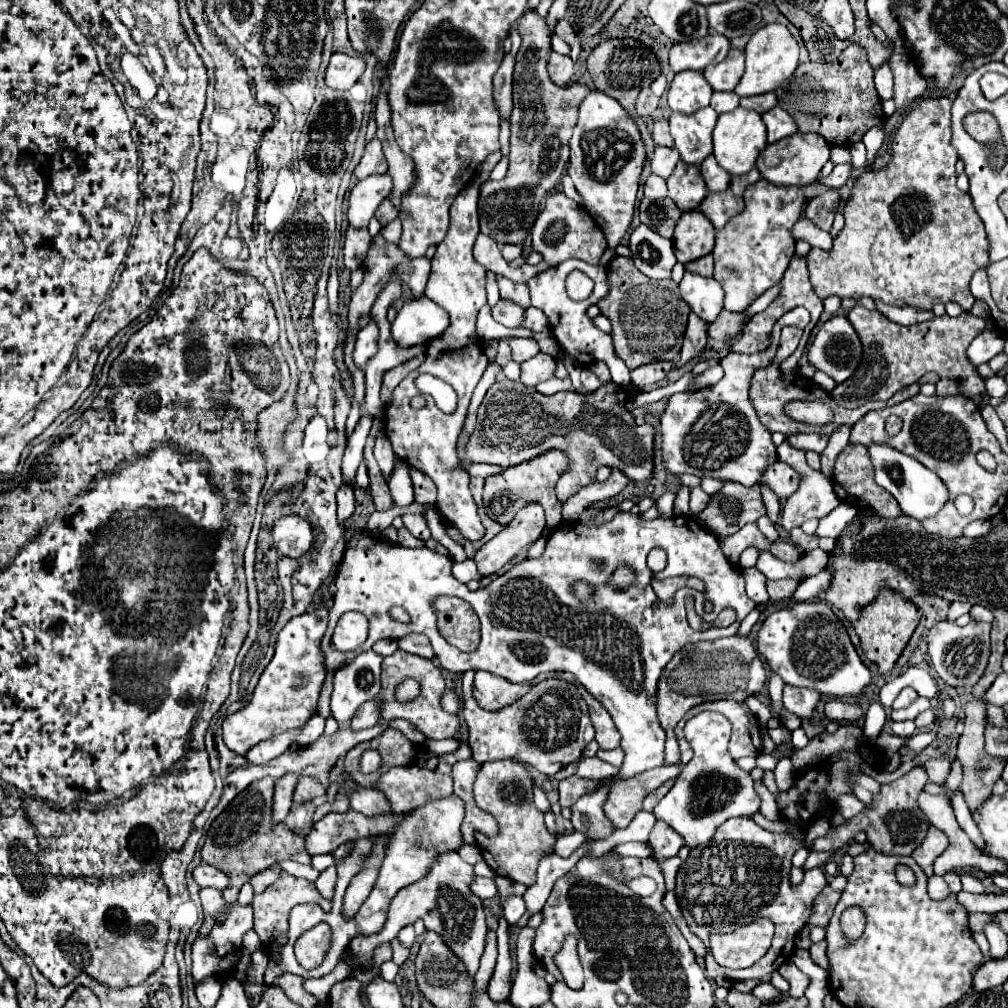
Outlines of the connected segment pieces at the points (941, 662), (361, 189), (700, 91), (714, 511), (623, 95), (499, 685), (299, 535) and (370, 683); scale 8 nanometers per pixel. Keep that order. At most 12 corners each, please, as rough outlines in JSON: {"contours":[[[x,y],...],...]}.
{"contours":[[[941,620],[927,636],[937,676],[969,690],[991,654],[989,622]],[[389,174],[359,180],[347,208],[353,228],[367,228],[391,194]],[[701,72],[675,74],[667,92],[673,112],[705,108],[713,88]],[[723,482],[695,518],[735,534],[765,514],[759,486]],[[635,38],[601,40],[587,58],[597,90],[629,116],[659,72]],[[487,670],[475,672],[473,694],[481,708],[497,710],[531,686],[511,684]],[[297,514],[275,520],[273,540],[281,556],[299,558],[313,530]],[[359,654],[333,676],[331,714],[349,724],[381,692],[381,656]]]}

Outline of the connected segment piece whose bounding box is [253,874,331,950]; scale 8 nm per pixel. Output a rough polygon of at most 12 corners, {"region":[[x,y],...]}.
{"region":[[281,874],[253,896],[255,932],[267,950],[287,938],[297,904],[331,910],[315,884]]}

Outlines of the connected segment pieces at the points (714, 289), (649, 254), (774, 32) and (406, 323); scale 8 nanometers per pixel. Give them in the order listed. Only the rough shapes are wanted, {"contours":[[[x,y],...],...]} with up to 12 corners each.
{"contours":[[[685,272],[679,290],[689,308],[713,322],[723,308],[715,278]],[[639,224],[629,238],[635,266],[649,278],[671,276],[673,242]],[[767,24],[745,46],[739,96],[777,90],[799,64],[783,24]],[[405,298],[391,324],[403,348],[423,344],[447,328],[447,312]]]}

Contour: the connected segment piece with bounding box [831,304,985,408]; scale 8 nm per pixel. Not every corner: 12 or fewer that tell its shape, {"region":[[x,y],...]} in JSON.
{"region":[[857,304],[863,360],[831,400],[887,402],[927,372],[959,378],[981,404],[967,358],[983,318],[963,312],[901,326]]}

